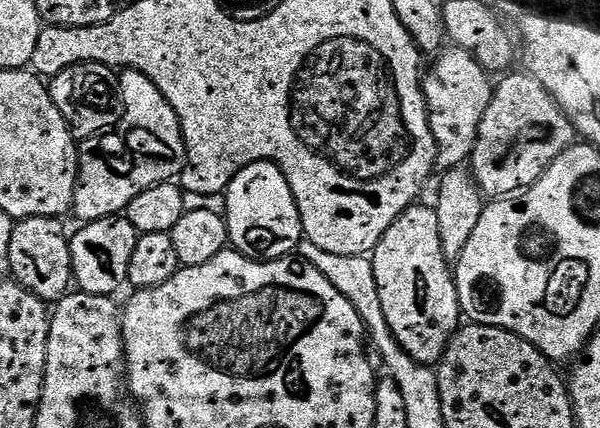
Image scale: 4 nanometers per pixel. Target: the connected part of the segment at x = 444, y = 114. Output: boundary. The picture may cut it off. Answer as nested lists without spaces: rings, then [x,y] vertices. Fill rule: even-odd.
[[[446,47],[437,54],[434,66],[430,73],[425,74],[422,82],[422,93],[426,97],[426,109],[430,113],[430,126],[432,135],[438,144],[438,159],[436,162],[439,170],[456,169],[465,166],[474,156],[474,148],[480,135],[480,123],[484,119],[484,111],[488,111],[488,103],[494,97],[496,88],[491,74],[486,72],[474,54],[457,47]]]

